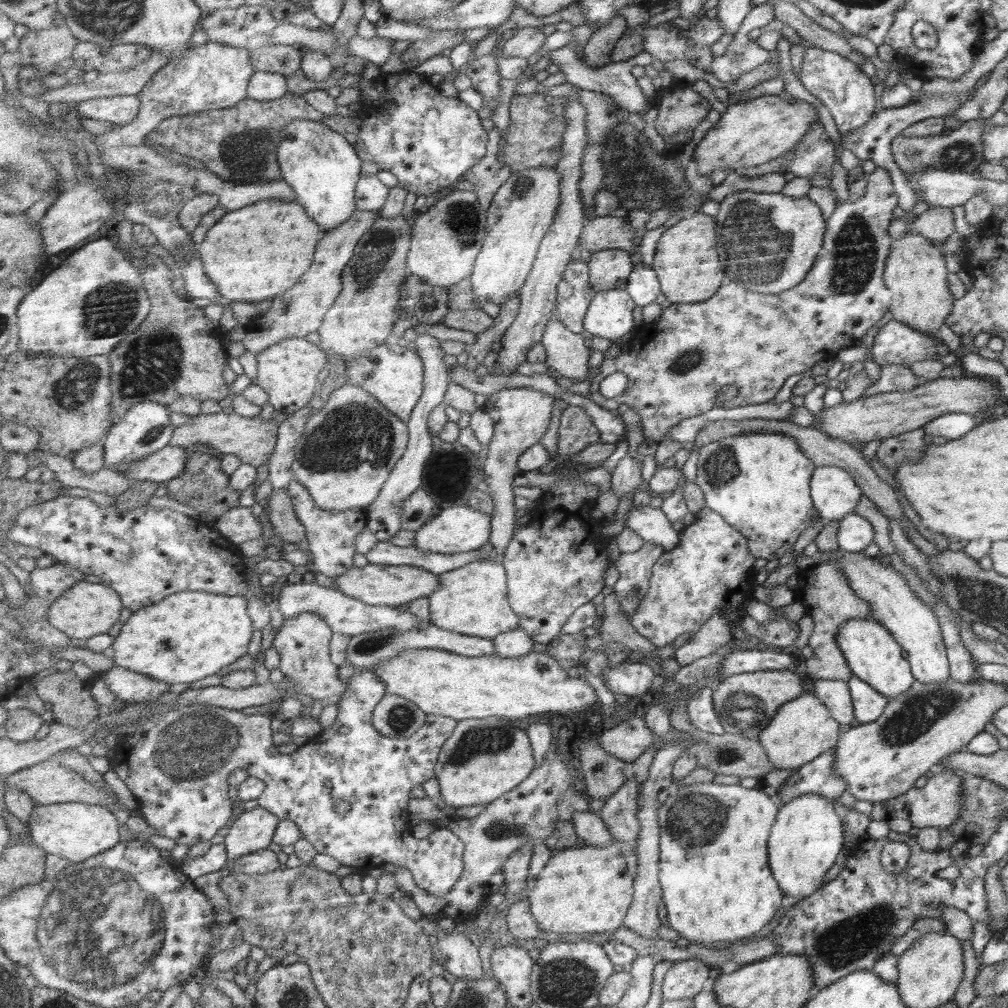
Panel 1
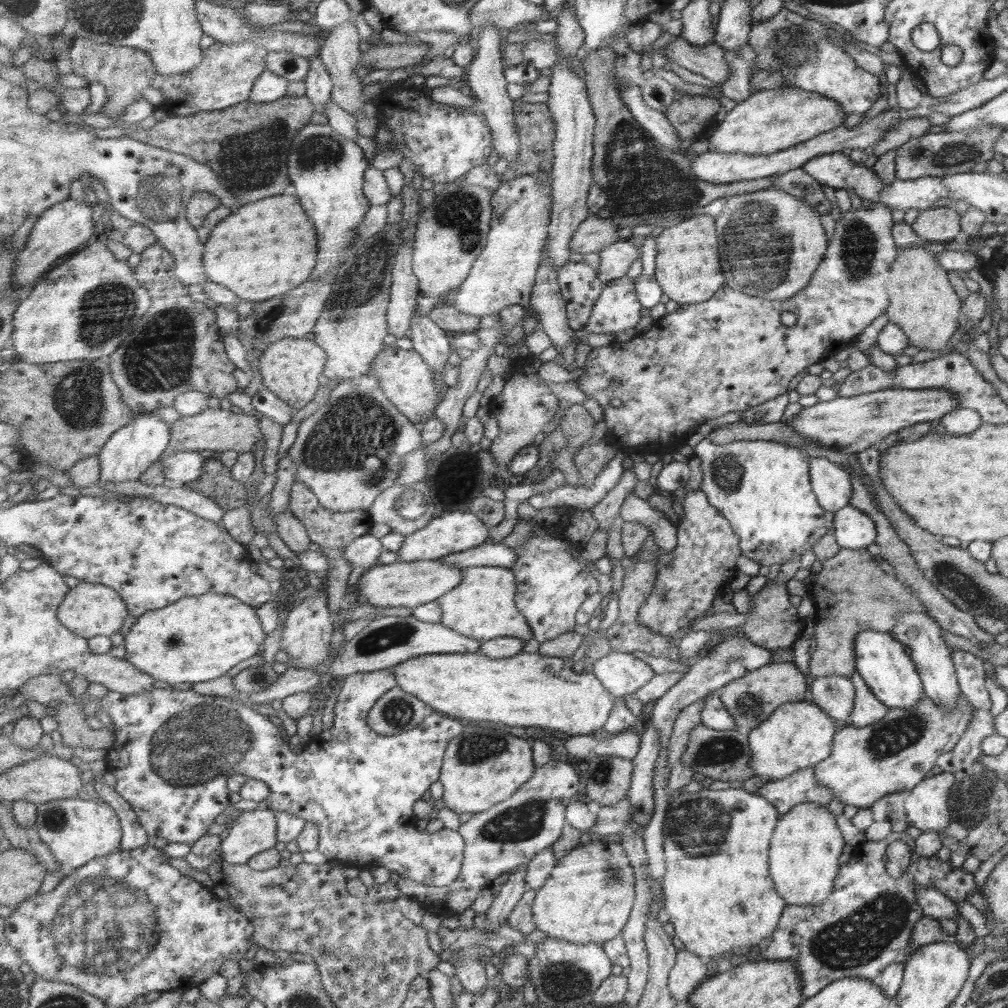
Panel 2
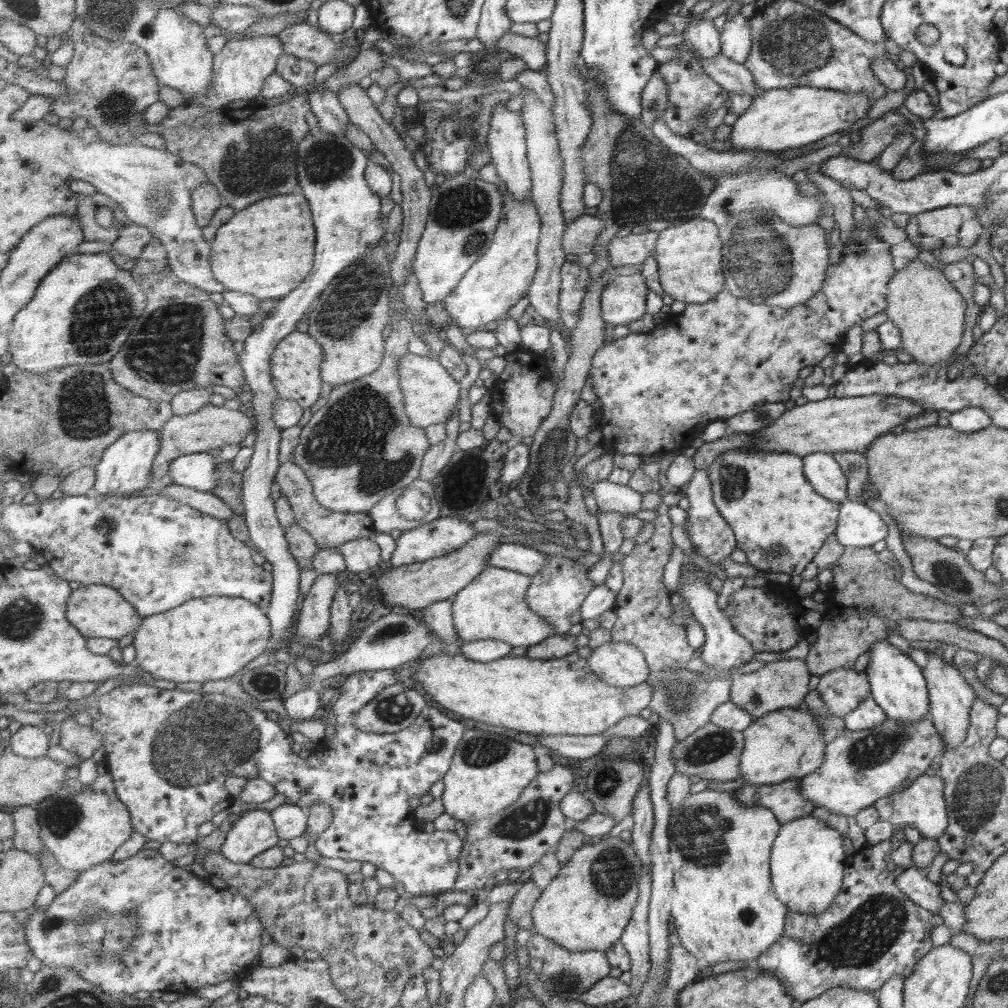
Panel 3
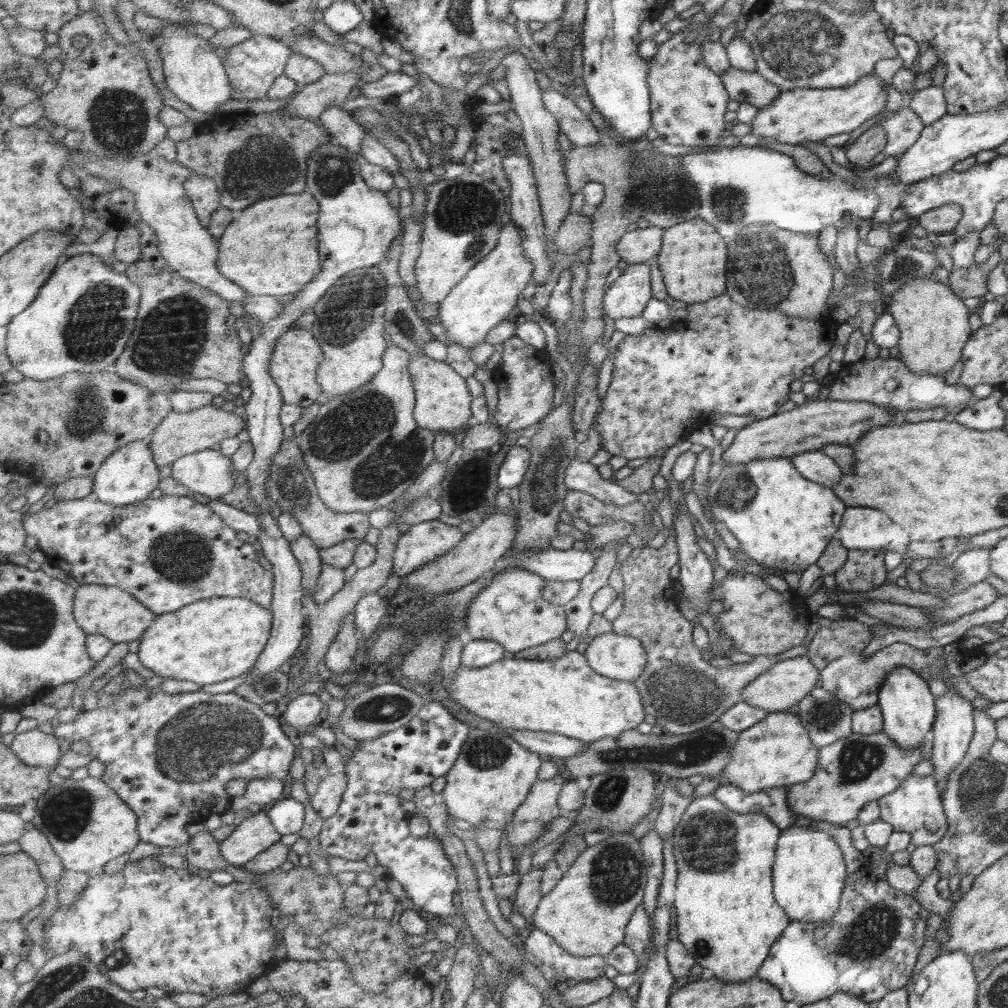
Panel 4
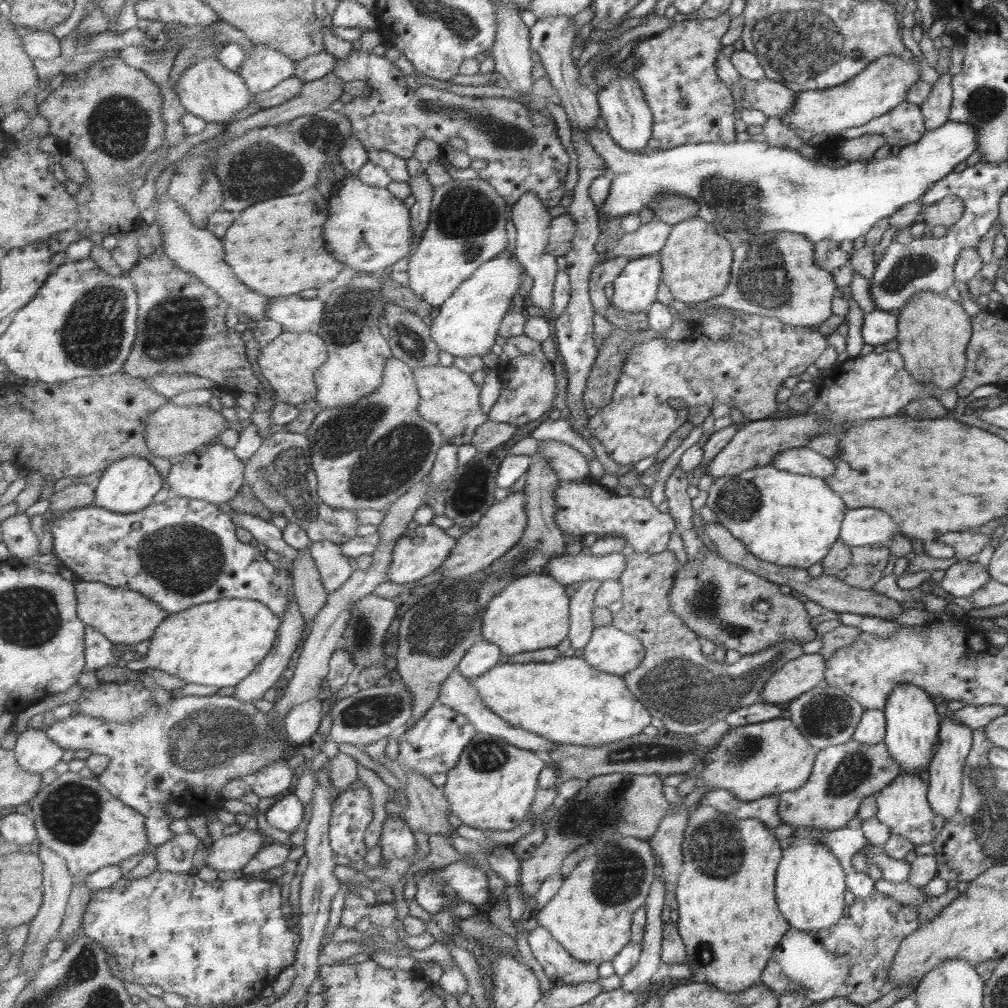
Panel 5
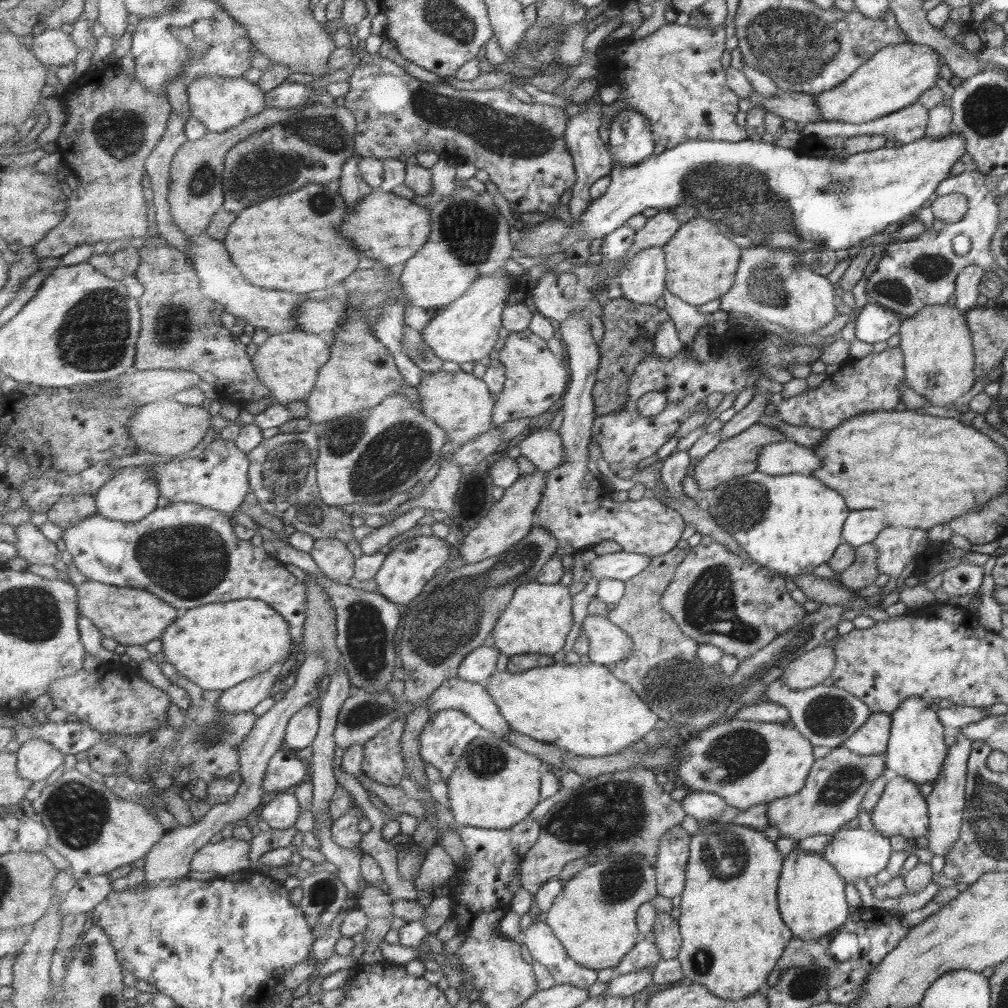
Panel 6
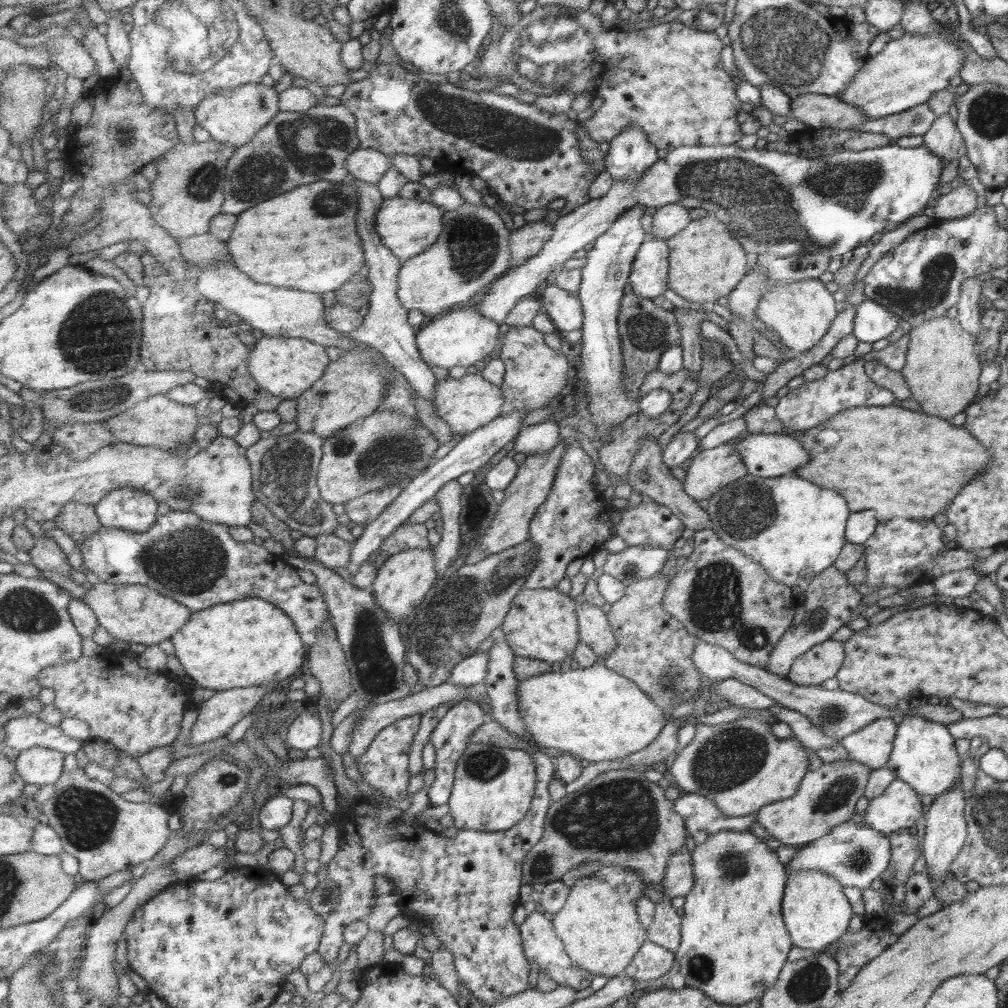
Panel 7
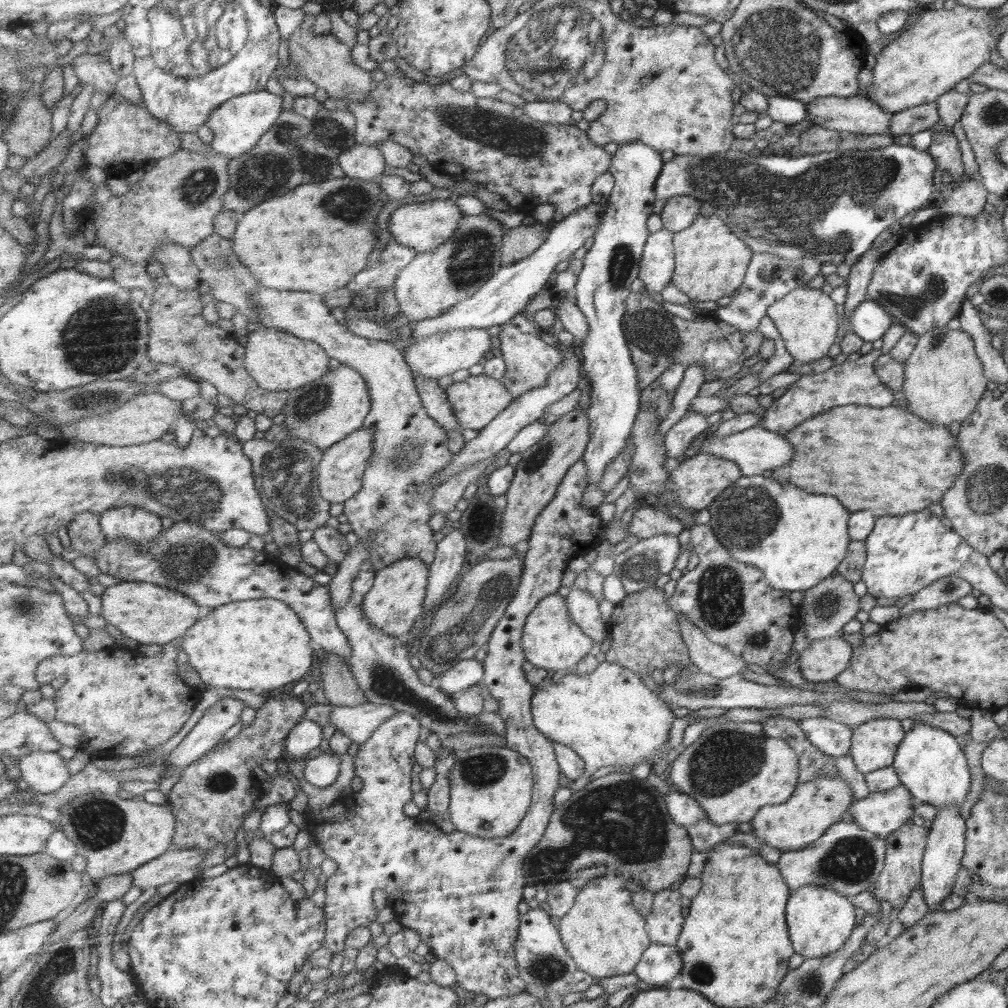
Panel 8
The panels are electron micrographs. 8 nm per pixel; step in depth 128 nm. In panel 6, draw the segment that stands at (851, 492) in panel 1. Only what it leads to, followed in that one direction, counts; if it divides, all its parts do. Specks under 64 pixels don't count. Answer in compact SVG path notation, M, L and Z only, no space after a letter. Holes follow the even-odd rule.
M785 439L764 444L759 451L757 462L756 470L769 476L809 476L815 468L819 468L819 460L809 448Z

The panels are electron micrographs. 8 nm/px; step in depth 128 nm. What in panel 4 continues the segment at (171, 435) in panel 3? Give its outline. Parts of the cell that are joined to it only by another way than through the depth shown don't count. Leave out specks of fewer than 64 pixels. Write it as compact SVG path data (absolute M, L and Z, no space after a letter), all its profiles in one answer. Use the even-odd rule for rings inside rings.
M207 405L191 412L170 412L163 423L155 429L151 439L151 452L154 461L162 468L165 464L174 462L185 455L201 452L205 449L215 449L225 438L235 437L247 427L245 417L239 417L214 405Z

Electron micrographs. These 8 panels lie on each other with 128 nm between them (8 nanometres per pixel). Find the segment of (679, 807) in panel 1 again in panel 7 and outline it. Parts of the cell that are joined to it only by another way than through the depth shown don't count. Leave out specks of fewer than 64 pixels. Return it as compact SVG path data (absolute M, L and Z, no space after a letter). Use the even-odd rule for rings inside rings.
M731 830L715 832L709 838L704 838L701 844L695 844L692 862L695 886L693 886L693 890L691 890L691 893L686 897L686 902L683 904L682 943L680 944L679 950L675 952L677 957L676 962L679 964L679 972L685 978L686 986L701 990L707 997L710 997L711 1000L718 1001L719 1004L739 1006L749 1003L751 1000L758 1001L764 990L771 988L773 982L777 980L777 974L783 968L783 964L787 960L787 954L792 947L792 942L783 924L780 911L780 901L783 897L783 888L786 879L785 866L777 860L775 852L763 843L763 840L755 837L749 831L731 832Z

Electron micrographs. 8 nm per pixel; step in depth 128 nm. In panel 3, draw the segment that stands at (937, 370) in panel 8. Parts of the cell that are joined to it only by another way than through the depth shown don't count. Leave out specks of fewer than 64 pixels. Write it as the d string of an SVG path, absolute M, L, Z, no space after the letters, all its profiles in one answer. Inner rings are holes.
M916 257L907 261L903 268L897 268L895 274L888 281L887 289L885 316L899 329L900 348L913 358L912 362L937 364L950 358L954 354L953 350L959 346L961 336L963 336L965 303L962 296L951 287L942 273L936 268L922 263Z

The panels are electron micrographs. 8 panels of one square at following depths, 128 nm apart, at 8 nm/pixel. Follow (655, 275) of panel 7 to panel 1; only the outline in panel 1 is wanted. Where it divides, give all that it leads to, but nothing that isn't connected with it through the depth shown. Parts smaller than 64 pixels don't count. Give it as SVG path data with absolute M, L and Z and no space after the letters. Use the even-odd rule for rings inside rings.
M626 289L598 291L585 316L585 330L590 336L600 336L611 342L636 332L633 310L637 305Z

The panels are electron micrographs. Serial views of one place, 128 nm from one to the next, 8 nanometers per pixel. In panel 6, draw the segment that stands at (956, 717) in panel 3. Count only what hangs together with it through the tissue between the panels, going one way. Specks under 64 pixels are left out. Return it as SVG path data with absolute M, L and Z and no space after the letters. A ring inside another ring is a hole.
M958 731L955 735L955 743L948 747L947 757L943 762L943 767L939 769L939 774L932 783L932 790L926 796L927 810L927 850L933 856L944 856L951 850L951 844L959 838L959 828L961 828L961 816L965 806L965 779L966 761L970 750L970 741L963 738L963 734Z

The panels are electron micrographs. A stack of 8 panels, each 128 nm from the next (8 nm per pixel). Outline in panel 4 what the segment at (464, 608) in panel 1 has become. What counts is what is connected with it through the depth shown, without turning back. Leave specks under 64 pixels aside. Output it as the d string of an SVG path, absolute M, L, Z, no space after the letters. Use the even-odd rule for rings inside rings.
M517 568L503 569L493 582L471 602L467 610L468 632L473 639L499 642L509 653L527 651L529 648L561 639L568 631L565 606L545 599L543 592L547 579L531 571Z

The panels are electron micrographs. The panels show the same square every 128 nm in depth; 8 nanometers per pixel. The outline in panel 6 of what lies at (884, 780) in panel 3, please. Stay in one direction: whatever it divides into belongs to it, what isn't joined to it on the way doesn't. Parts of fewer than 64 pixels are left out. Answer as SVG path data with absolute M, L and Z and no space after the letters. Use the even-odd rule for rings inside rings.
M843 746L832 748L827 756L814 760L804 785L795 794L766 803L768 826L774 826L781 837L793 841L819 834L830 836L858 815L858 804L867 787L873 779L884 773L883 755L858 756Z

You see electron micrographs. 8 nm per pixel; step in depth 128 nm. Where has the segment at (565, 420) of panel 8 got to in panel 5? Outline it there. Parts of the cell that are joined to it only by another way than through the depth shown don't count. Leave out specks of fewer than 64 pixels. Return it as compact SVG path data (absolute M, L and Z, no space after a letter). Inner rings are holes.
M525 490L510 492L502 501L483 515L474 527L458 538L458 543L451 556L443 562L442 578L460 579L490 567L497 559L507 554L522 538L527 528L527 493Z

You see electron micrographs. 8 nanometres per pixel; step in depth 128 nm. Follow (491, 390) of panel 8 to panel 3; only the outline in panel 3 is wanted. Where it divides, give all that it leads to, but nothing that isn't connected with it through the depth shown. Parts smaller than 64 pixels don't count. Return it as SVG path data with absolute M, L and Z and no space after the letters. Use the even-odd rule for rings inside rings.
M409 352L401 358L399 375L401 375L403 393L406 396L406 411L411 424L424 429L432 425L446 424L459 410L459 402L461 402L459 381L437 358Z

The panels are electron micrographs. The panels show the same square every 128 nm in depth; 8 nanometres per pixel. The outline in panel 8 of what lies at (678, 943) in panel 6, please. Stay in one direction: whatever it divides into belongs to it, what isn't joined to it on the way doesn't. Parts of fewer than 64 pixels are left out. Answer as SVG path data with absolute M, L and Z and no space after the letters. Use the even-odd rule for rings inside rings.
M676 888L655 892L653 909L646 916L651 942L667 946L678 944L686 922L682 895Z

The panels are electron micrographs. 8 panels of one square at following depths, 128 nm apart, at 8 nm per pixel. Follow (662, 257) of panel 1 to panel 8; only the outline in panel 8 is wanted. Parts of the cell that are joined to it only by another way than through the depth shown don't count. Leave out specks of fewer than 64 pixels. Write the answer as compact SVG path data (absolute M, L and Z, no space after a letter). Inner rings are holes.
M716 214L698 215L693 225L675 233L674 245L676 270L672 283L690 299L697 301L715 302L722 296L735 293L743 285L747 264L756 253L751 244L731 234Z

